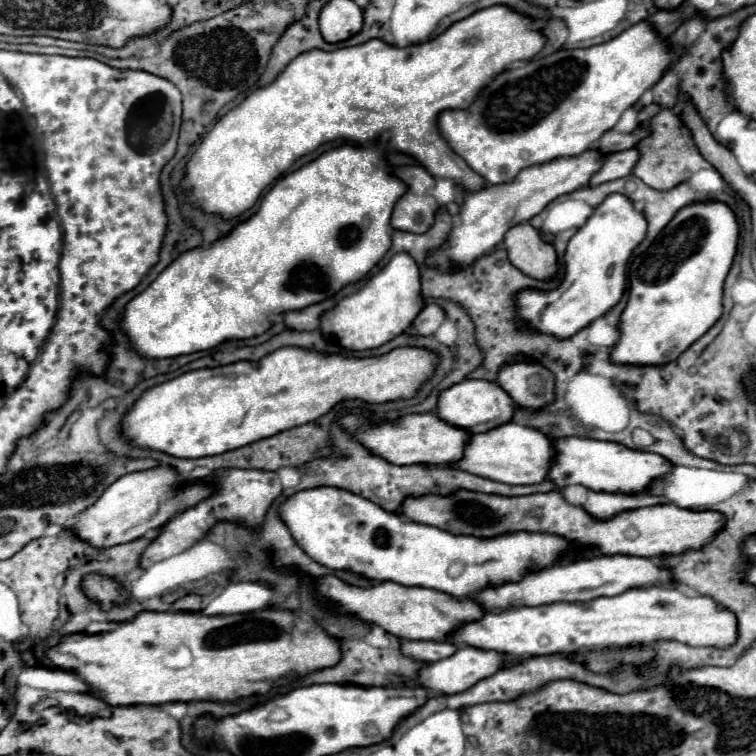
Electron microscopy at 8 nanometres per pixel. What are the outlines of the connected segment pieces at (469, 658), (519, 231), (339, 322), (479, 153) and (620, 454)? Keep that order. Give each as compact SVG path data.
M460 648L450 658L438 660L422 668L418 682L424 684L424 688L434 694L456 694L456 692L464 692L464 688L472 688L476 680L484 680L484 676L492 676L496 668L504 668L504 664L516 664L516 660L518 658L512 658L508 654L500 656L500 652L480 652L480 648Z
M518 224L504 236L510 262L526 276L536 280L554 280L560 272L554 246L542 242L540 232L530 224Z
M398 252L394 258L370 278L358 292L338 302L336 308L322 316L322 332L334 338L348 350L370 350L386 344L388 340L404 334L408 324L416 320L416 312L424 308L424 296L420 296L420 270L408 252Z
M642 20L604 44L582 50L560 50L550 54L550 58L538 58L508 68L508 72L496 76L468 108L444 110L438 118L438 128L448 146L462 156L476 174L490 184L510 182L522 168L562 156L578 156L588 150L604 132L614 128L626 108L634 106L640 96L664 76L670 64L670 42L660 40L660 36L652 32L652 24Z
M566 438L554 440L554 460L550 466L550 480L554 480L560 488L570 484L582 484L596 492L610 492L610 494L644 494L656 476L664 476L668 468L674 468L662 456L654 452L640 452L632 448L624 448L616 442L602 442L592 438Z

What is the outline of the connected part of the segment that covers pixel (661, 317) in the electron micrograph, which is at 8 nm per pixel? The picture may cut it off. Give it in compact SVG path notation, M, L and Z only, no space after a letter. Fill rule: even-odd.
M710 200L680 208L672 224L630 264L630 298L620 318L620 340L614 344L612 362L666 364L706 334L722 316L724 280L736 256L738 236L736 214L724 202Z

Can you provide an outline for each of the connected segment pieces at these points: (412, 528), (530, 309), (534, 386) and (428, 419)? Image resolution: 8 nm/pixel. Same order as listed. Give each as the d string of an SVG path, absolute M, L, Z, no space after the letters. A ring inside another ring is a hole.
M332 486L296 492L282 504L280 518L288 524L294 540L302 546L302 550L312 560L330 570L346 570L378 582L434 588L456 598L468 596L468 592L476 592L476 588L484 588L488 580L520 580L524 572L536 572L536 568L550 568L552 564L556 564L556 556L564 552L564 540L560 540L560 536L540 536L538 532L536 536L528 536L528 532L516 532L516 536L496 536L496 540L448 536L448 532L440 532L440 528L424 528L424 524L412 524L412 520L404 520L404 516L400 514L386 512L370 500L364 500L362 496Z
M620 194L608 196L594 210L594 214L588 218L588 222L570 238L566 256L564 256L564 276L562 276L562 282L558 284L558 288L554 288L550 292L524 290L516 296L520 316L524 320L528 320L530 326L538 328L544 334L550 334L556 338L568 338L568 336L576 334L578 330L582 330L584 326L588 326L590 322L594 322L596 318L600 318L602 314L606 314L610 308L614 308L620 302L620 298L626 290L626 266L628 266L628 260L630 260L634 248L644 240L646 228L648 228L648 220L644 220L644 214L634 208L634 204L632 204L632 200L628 200L628 196L620 196Z
M520 362L520 364L504 364L498 372L496 380L516 404L524 404L526 412L538 412L554 402L556 376L548 368L536 362ZM546 376L546 378L532 378Z
M412 414L392 424L384 422L380 426L368 426L366 420L356 416L344 416L340 422L346 430L354 432L372 454L378 454L392 464L444 466L448 460L460 460L460 452L464 452L464 440L472 436L470 432L464 432L464 428L452 428L452 424L444 424L444 420L440 420L436 414Z

